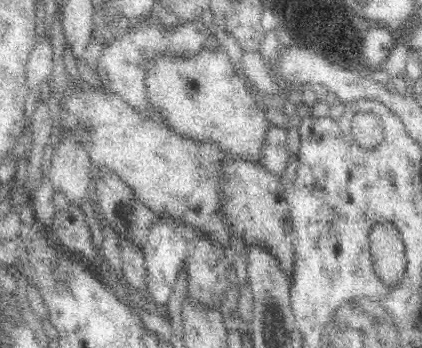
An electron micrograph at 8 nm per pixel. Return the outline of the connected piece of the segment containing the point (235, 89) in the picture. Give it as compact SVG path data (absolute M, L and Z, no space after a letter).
M205 47L194 58L159 58L146 73L146 84L150 102L166 115L173 132L197 142L217 144L224 153L229 153L239 160L262 165L262 149L272 124L266 110L251 96L251 91L236 73L222 48L210 51Z

